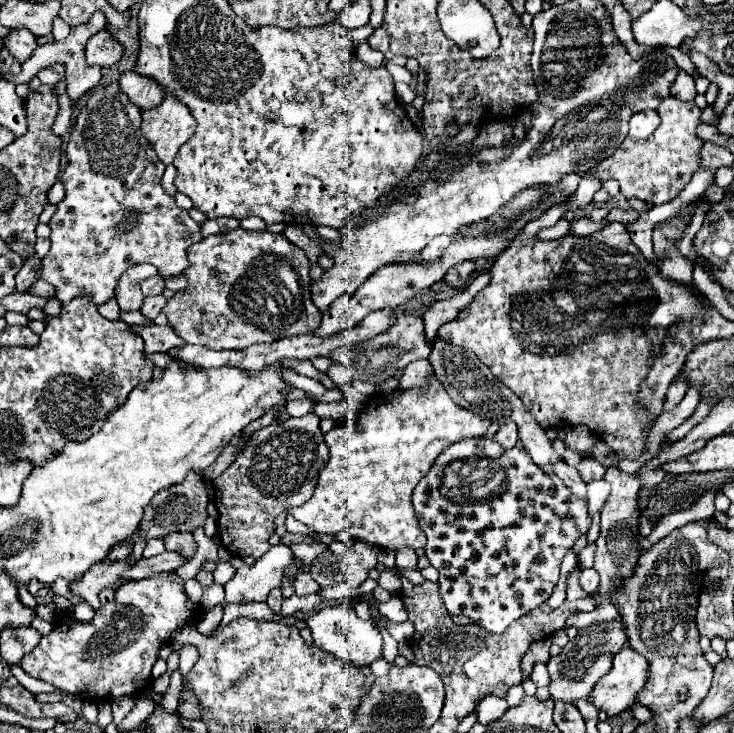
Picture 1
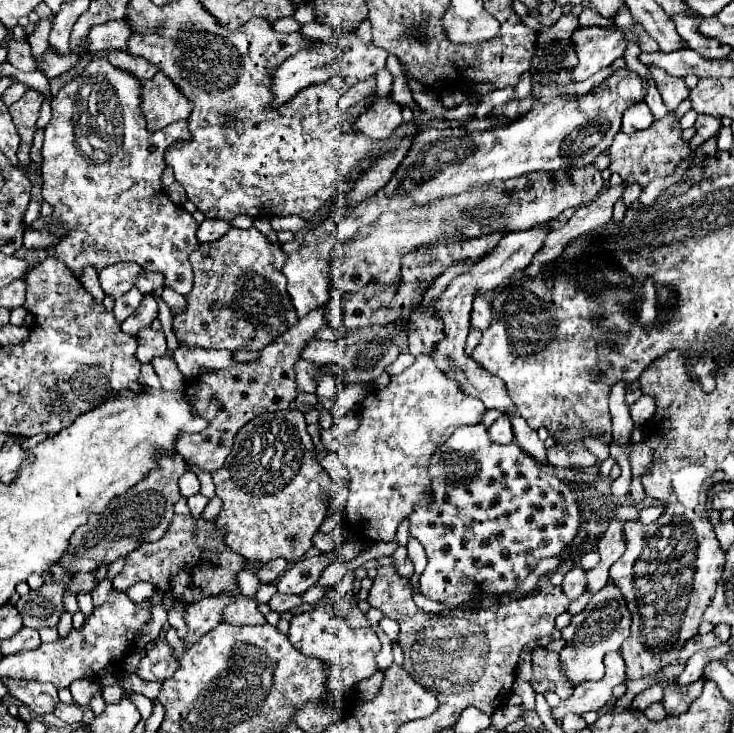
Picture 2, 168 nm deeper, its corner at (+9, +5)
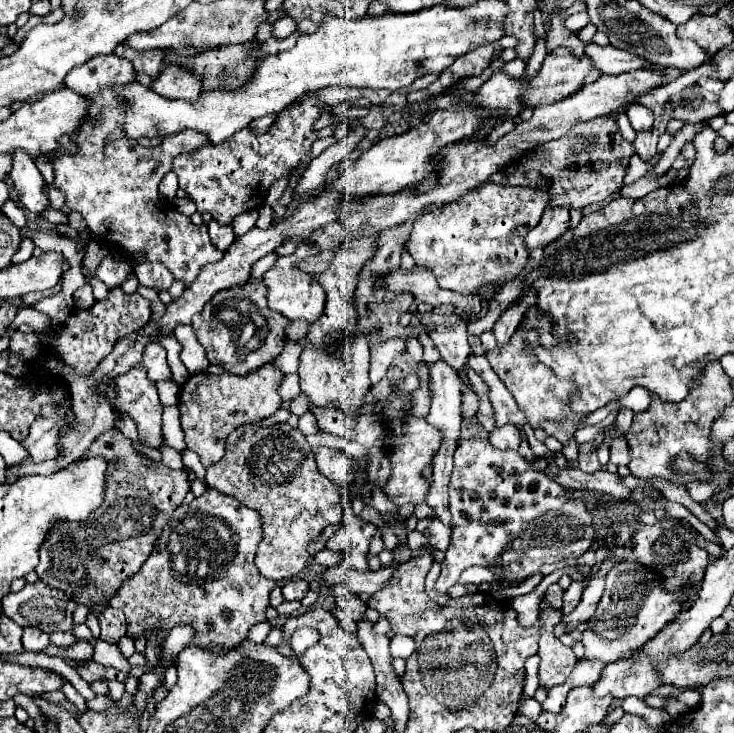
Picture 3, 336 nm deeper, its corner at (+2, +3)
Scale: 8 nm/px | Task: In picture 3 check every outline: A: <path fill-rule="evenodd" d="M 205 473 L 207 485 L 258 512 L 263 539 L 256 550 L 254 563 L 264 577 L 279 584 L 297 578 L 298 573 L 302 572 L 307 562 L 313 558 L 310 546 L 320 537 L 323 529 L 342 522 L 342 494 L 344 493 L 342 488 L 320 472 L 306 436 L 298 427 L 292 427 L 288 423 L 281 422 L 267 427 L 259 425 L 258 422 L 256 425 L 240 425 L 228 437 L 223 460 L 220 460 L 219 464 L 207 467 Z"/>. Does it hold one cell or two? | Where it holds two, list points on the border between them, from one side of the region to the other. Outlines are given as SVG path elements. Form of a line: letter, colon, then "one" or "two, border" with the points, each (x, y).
A: one

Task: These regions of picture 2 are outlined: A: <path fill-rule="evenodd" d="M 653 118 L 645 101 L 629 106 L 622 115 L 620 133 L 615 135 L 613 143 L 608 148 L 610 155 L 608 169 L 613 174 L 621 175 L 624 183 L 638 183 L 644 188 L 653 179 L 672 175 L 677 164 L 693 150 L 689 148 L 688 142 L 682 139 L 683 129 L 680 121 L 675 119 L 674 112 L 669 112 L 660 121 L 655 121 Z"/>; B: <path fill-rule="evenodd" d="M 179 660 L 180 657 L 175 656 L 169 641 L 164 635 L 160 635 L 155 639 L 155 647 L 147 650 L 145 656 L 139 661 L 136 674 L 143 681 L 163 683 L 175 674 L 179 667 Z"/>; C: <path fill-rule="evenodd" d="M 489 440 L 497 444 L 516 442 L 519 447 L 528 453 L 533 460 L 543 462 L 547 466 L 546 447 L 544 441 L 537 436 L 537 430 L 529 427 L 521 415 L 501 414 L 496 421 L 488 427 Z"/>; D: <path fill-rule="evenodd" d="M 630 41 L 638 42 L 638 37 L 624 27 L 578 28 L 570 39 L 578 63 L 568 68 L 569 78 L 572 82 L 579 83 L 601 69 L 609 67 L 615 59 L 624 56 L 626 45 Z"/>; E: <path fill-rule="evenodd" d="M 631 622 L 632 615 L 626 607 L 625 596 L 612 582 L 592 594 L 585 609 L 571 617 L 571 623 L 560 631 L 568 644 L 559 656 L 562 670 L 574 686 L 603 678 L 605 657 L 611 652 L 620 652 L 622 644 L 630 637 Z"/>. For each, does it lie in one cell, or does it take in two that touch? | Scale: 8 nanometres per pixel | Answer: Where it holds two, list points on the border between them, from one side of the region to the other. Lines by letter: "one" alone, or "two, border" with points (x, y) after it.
A: two, border (654, 120), (640, 130), (634, 130), (629, 133), (620, 132)
B: one
C: two, border (508, 414), (511, 428), (514, 441)
D: one
E: one

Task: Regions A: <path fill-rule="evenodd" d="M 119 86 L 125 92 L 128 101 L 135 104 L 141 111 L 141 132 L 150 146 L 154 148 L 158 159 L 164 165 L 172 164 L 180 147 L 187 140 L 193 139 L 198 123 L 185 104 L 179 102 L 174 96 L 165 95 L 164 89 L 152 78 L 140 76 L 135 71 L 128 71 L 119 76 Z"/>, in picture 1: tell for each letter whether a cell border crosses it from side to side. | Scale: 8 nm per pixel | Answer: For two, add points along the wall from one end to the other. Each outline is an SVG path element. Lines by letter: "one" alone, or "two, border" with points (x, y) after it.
A: two, border (165, 95), (156, 107), (141, 112)

